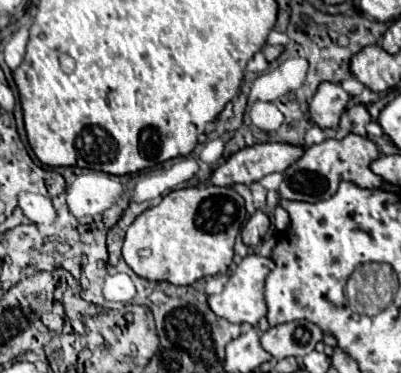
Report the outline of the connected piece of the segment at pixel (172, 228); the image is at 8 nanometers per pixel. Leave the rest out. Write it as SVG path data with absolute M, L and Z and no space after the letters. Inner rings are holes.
M192 186L192 188L180 188L172 190L162 198L162 202L154 208L144 210L128 228L124 238L122 256L126 264L144 280L160 282L166 280L170 284L188 286L204 276L224 274L228 272L228 266L232 264L234 256L234 240L246 222L246 210L244 210L244 198L234 188L220 188L220 186ZM142 250L150 250L148 256L140 256Z

